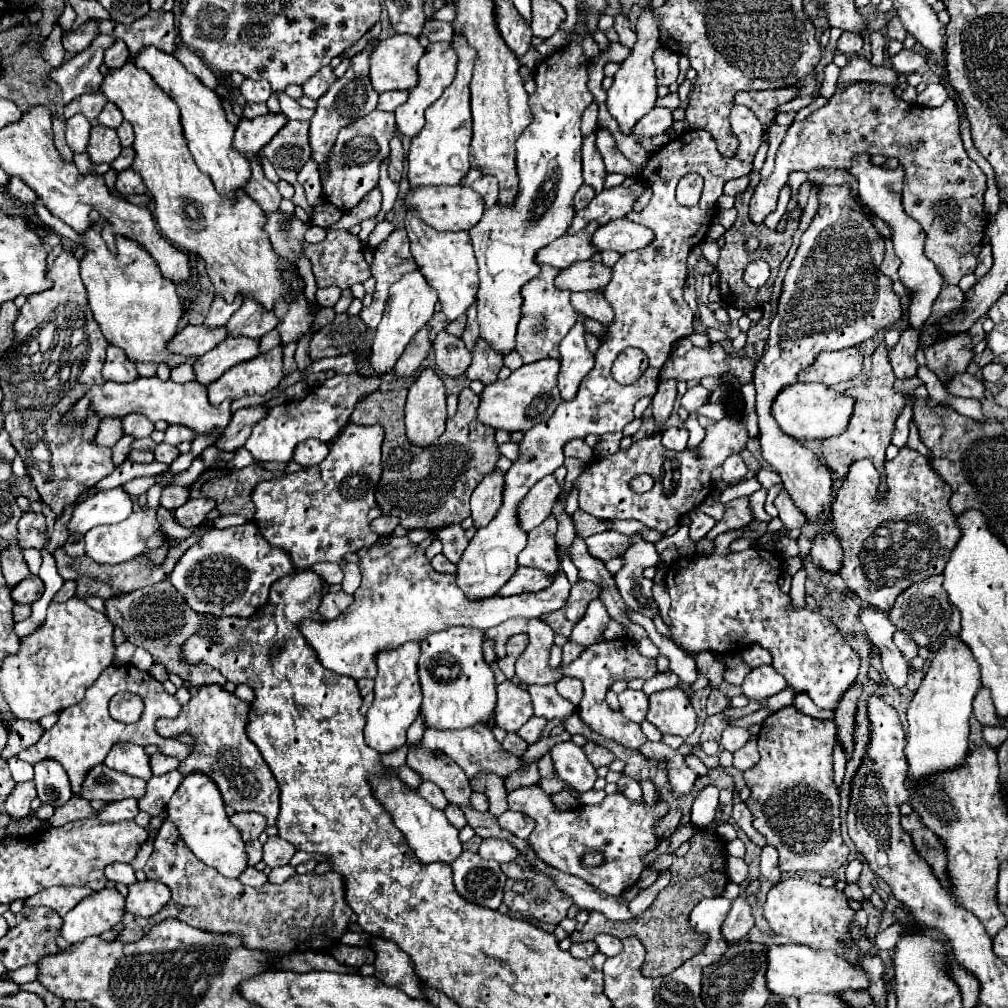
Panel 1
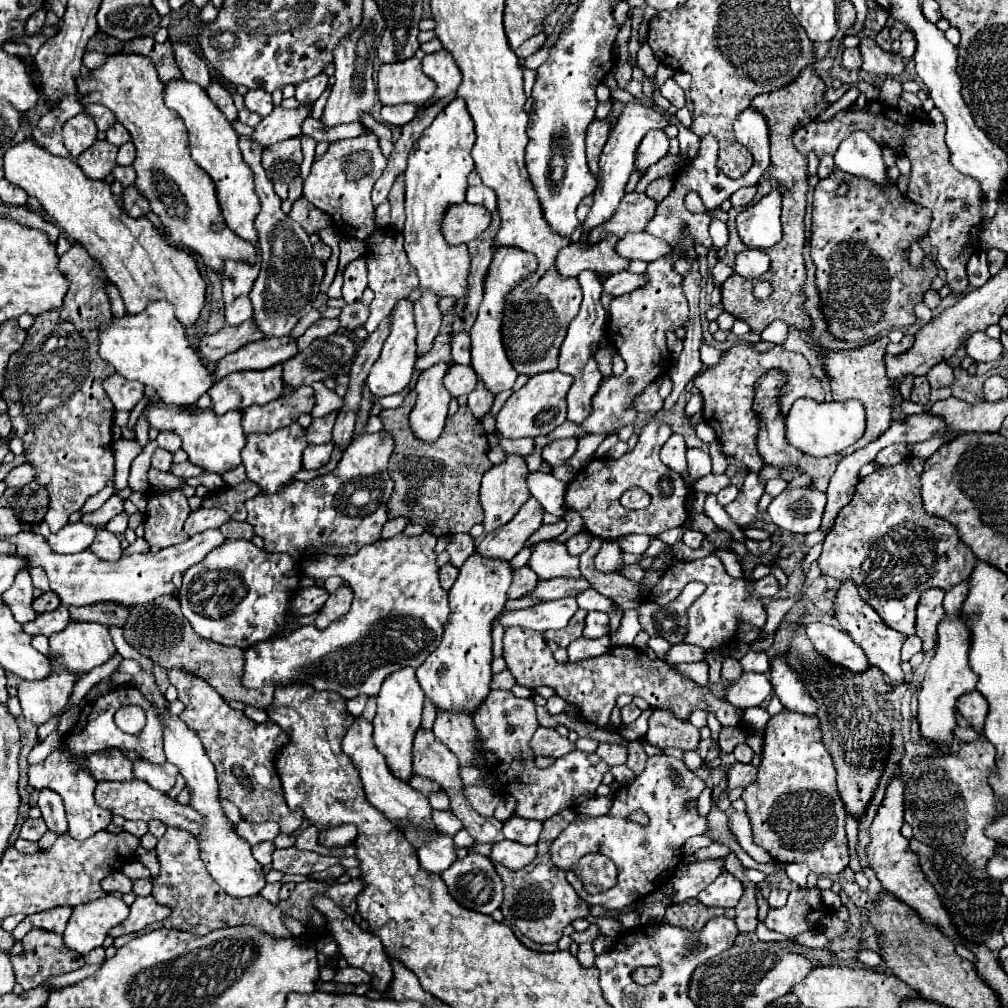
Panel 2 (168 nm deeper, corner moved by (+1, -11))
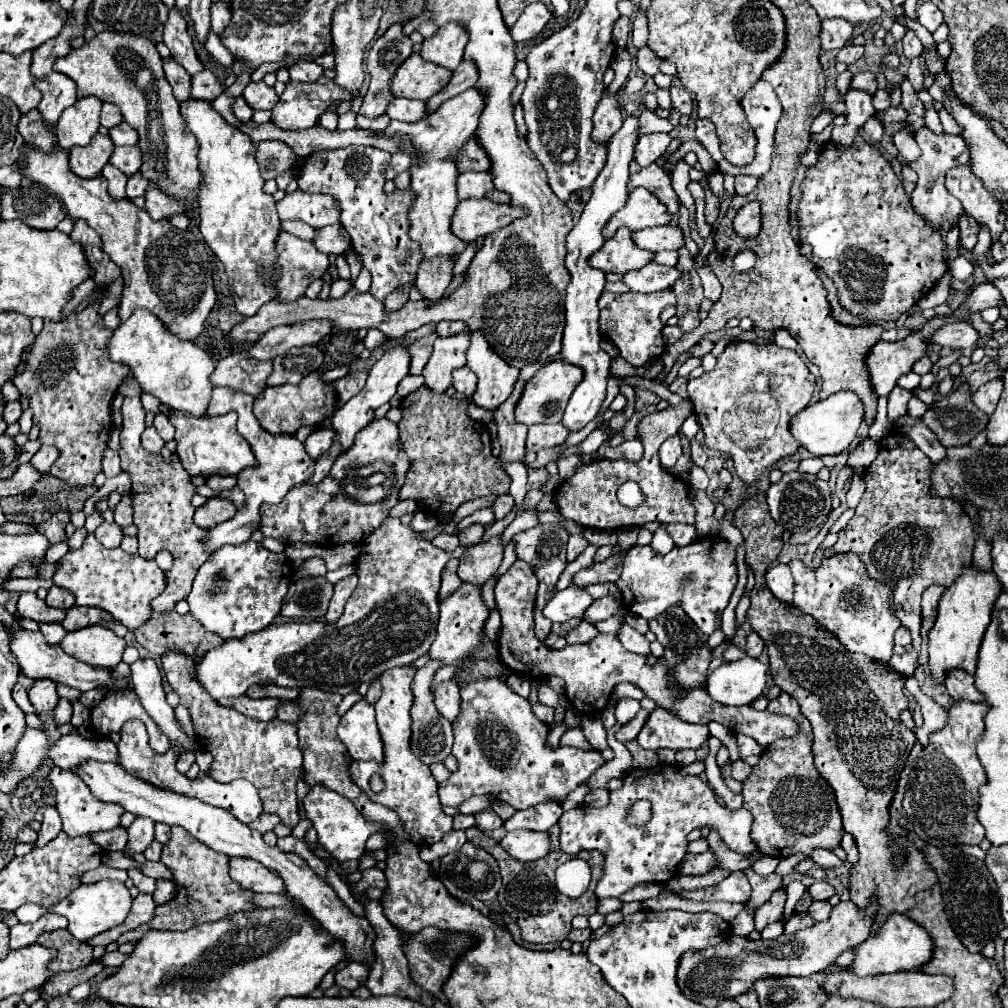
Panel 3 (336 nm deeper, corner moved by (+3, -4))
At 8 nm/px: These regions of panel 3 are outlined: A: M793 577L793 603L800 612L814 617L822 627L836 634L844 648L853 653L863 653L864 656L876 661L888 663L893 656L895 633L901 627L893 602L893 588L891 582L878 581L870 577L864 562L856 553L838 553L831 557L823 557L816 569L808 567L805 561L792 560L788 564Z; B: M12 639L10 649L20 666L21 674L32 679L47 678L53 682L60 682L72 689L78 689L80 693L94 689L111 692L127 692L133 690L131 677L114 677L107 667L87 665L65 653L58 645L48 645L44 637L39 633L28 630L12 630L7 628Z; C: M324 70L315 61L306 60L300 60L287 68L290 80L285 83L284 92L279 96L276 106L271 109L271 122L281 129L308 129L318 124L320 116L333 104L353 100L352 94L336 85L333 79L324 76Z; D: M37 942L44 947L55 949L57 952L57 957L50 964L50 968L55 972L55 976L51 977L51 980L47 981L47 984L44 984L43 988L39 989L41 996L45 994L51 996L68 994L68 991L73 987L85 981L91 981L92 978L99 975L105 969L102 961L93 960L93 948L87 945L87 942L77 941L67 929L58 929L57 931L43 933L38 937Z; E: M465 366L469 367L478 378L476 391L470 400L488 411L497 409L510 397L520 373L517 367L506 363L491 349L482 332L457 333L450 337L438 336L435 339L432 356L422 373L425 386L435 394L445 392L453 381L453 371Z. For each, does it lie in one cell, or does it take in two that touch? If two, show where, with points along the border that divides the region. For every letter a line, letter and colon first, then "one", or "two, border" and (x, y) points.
A: one
B: one
C: two, border (323, 74), (311, 81), (290, 80)
D: two, border (92, 959), (82, 967), (55, 974)
E: two, border (471, 332), (469, 346), (466, 351), (466, 365)

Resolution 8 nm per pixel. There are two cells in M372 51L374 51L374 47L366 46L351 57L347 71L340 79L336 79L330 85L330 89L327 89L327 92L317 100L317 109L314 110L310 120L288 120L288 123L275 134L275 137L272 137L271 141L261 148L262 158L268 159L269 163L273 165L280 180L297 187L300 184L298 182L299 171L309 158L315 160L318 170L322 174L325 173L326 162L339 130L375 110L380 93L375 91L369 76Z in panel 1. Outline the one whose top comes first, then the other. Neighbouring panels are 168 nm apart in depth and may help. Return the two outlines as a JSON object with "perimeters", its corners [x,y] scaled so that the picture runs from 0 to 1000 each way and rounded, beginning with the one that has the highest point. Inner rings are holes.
{"perimeters":[[[[363,46],[359,51],[352,53],[348,57],[346,67],[340,75],[333,78],[327,88],[314,99],[314,108],[312,109],[311,116],[308,118],[307,141],[310,148],[310,158],[315,163],[315,169],[320,173],[323,170],[323,161],[325,160],[328,147],[337,128],[348,124],[364,115],[372,109],[375,103],[377,92],[372,90],[367,78],[367,55],[371,47]]],[[[286,119],[273,136],[259,147],[259,155],[266,158],[278,179],[295,186],[296,173],[310,157],[307,141],[308,119]]]]}

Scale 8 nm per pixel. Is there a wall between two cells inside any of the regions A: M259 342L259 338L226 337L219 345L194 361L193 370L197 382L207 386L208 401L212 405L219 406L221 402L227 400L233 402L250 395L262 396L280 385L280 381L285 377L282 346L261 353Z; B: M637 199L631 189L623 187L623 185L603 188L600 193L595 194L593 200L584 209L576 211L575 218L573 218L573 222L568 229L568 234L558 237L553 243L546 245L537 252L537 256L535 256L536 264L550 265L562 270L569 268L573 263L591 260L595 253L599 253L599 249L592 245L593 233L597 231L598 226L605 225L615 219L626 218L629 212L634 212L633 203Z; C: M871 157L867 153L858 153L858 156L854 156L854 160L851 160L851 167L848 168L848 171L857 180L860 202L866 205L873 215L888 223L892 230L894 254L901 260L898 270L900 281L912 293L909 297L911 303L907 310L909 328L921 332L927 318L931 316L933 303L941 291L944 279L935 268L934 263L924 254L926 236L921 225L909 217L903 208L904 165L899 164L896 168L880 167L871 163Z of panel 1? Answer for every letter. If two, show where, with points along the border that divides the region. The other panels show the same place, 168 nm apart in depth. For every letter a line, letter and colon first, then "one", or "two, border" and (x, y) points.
A: two, border (260, 353), (234, 364), (206, 385)
B: two, border (598, 225), (592, 222), (585, 228), (568, 234)
C: one

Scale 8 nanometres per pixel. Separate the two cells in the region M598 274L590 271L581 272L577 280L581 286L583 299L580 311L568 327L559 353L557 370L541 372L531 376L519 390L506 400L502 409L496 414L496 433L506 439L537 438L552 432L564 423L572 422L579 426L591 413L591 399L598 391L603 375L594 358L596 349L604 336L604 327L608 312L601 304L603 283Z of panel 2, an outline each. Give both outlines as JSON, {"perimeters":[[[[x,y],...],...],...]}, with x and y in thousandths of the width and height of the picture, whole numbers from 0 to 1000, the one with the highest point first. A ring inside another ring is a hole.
{"perimeters":[[[[585,269],[576,270],[572,278],[576,284],[578,297],[575,309],[563,324],[560,339],[555,350],[555,363],[553,367],[567,373],[568,379],[562,392],[563,418],[574,423],[586,410],[586,396],[593,388],[598,372],[595,370],[593,360],[589,355],[591,346],[599,333],[599,324],[603,316],[603,310],[596,302],[598,281],[593,277],[593,272]]],[[[548,367],[531,371],[525,376],[520,383],[508,390],[492,411],[492,430],[502,436],[530,436],[548,429],[563,418],[562,392],[568,379],[567,373],[556,367]]]]}

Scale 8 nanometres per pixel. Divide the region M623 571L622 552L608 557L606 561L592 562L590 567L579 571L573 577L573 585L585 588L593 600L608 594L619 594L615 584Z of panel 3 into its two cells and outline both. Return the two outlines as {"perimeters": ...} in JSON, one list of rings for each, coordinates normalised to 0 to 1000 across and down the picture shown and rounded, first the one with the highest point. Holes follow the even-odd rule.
{"perimeters":[[[[617,548],[603,553],[601,557],[587,558],[585,563],[574,566],[568,572],[568,580],[581,583],[581,580],[592,578],[610,578],[618,566]]],[[[592,578],[581,580],[580,586],[588,595],[594,594],[595,592],[599,592],[603,589],[614,589],[614,584],[610,578]]]]}

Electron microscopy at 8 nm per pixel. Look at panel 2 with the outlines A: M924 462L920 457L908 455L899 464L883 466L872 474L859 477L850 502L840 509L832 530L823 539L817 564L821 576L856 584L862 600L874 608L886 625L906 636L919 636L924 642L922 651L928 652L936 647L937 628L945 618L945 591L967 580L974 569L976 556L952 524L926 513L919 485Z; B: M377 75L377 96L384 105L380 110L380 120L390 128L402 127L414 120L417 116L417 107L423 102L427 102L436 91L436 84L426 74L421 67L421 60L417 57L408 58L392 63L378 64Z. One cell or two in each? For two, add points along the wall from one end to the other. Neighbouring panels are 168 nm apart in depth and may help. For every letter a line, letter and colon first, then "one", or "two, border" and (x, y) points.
A: two, border (945, 590), (941, 587), (928, 587), (919, 596), (915, 606), (915, 634)
B: two, border (384, 105), (408, 101), (416, 107)

